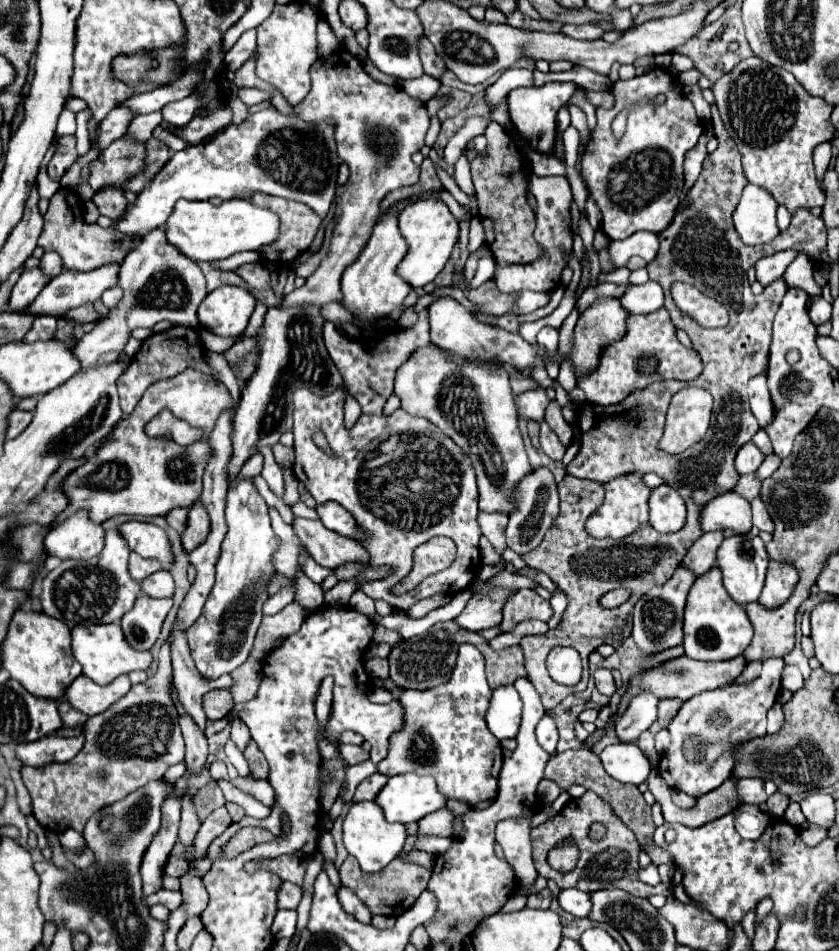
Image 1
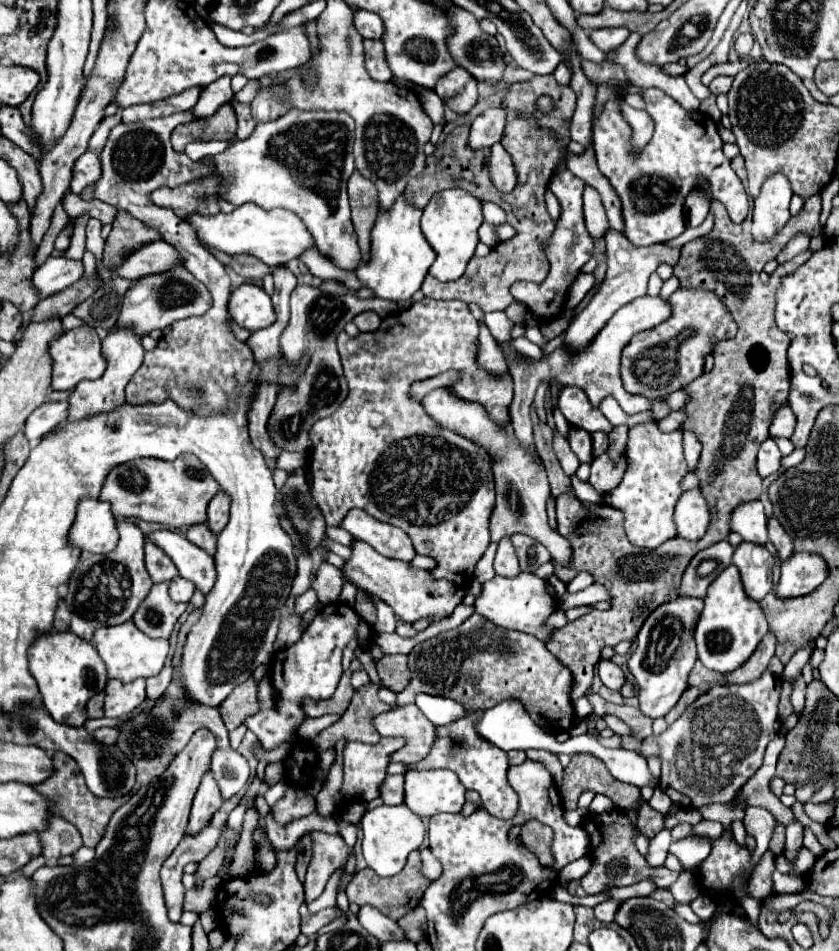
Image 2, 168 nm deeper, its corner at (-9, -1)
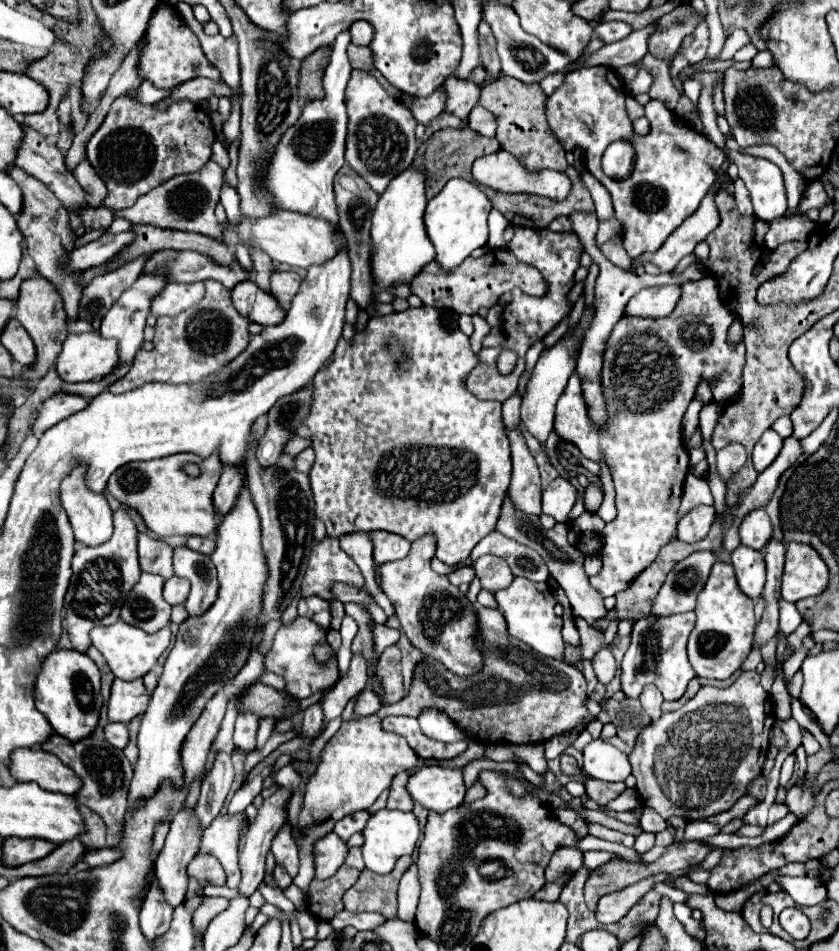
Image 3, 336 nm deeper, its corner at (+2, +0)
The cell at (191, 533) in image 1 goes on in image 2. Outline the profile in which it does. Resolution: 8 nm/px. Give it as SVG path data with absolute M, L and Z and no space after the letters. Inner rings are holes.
M219 491L219 493L211 499L209 509L207 509L207 517L209 517L207 527L209 527L215 535L219 535L221 529L223 529L223 527L227 525L227 521L229 521L229 495L227 495L227 493Z

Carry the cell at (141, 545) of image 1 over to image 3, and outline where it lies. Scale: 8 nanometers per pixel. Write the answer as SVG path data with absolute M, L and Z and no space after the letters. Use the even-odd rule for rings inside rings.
M178 546L174 548L174 572L182 578L188 578L192 584L190 596L184 604L188 614L202 614L204 608L210 608L214 596L218 594L218 580L212 560L206 554Z

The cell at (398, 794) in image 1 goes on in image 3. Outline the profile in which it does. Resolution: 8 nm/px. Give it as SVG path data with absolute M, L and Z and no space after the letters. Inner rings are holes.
M426 766L418 770L408 778L406 788L414 802L438 814L460 806L466 794L462 770L448 770L440 766Z

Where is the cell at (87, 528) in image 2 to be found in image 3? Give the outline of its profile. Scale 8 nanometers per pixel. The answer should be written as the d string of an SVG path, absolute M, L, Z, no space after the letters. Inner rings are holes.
M76 468L60 486L60 500L74 528L76 542L100 546L112 536L112 510L104 494L94 494L84 484L84 468Z

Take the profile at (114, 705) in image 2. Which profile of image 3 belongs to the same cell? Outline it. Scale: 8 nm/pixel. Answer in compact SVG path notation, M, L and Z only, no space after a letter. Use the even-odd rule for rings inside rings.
M116 678L108 700L108 720L128 722L146 710L148 700L150 700L150 694L146 692L142 678L130 680L130 682Z

